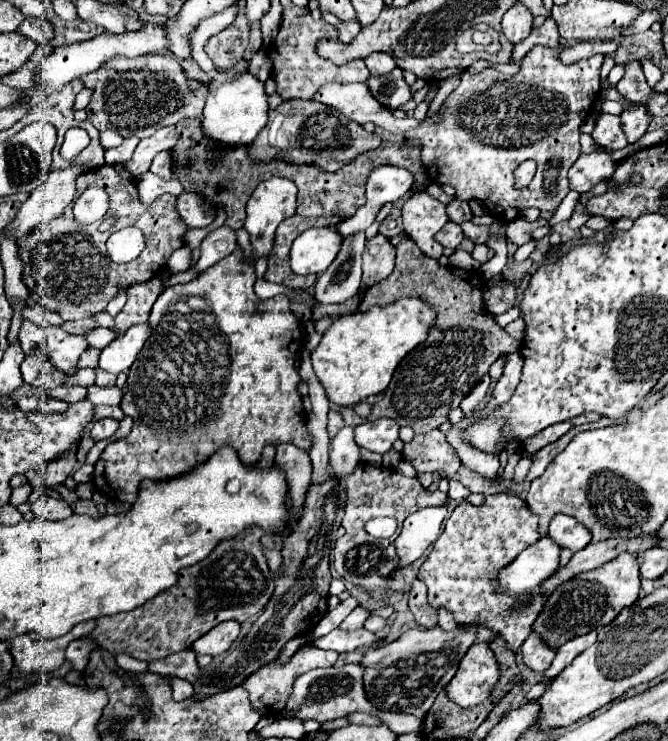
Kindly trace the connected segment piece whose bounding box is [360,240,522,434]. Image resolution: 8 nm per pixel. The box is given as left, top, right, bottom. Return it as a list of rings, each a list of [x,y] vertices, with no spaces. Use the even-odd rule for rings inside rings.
[[[412,240],[400,242],[396,250],[398,256],[392,276],[366,290],[360,310],[368,310],[374,304],[390,304],[400,296],[424,296],[424,300],[438,310],[438,320],[432,326],[428,340],[402,360],[390,386],[366,400],[372,406],[368,422],[388,416],[398,420],[400,426],[412,426],[416,434],[426,434],[448,420],[448,412],[458,408],[482,380],[486,374],[484,370],[490,370],[498,352],[516,352],[522,344],[498,326],[496,314],[488,312],[482,298],[484,282],[480,282],[478,272],[440,266],[438,260],[422,256]]]

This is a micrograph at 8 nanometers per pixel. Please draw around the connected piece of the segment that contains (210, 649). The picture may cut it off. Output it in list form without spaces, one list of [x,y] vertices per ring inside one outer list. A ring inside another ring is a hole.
[[[236,620],[220,622],[210,632],[206,632],[200,640],[196,640],[196,644],[192,644],[192,650],[196,654],[218,656],[238,640],[238,634],[240,634],[240,624]]]

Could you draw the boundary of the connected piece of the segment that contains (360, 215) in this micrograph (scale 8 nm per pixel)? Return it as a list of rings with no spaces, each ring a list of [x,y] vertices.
[[[392,164],[376,166],[366,180],[366,204],[358,208],[358,212],[352,218],[340,222],[338,232],[342,236],[348,236],[366,230],[376,220],[380,208],[386,202],[394,202],[400,196],[404,196],[412,188],[412,182],[414,176],[404,168]]]

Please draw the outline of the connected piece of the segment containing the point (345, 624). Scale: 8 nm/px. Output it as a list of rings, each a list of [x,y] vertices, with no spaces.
[[[357,606],[339,625],[342,630],[357,630],[364,627],[364,623],[370,615],[363,607]]]

